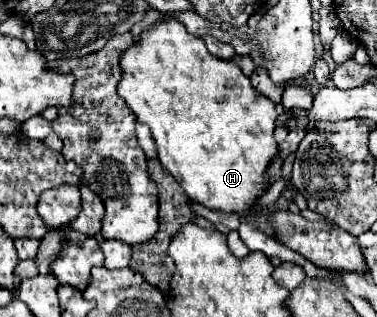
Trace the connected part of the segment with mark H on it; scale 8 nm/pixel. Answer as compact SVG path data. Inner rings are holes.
M161 17L155 25L145 29L119 59L121 81L117 93L135 113L139 123L149 125L161 165L175 177L183 191L197 203L231 213L247 213L267 185L267 165L277 153L273 139L277 105L257 93L233 61L223 61L211 55L201 37L187 33L183 23L175 17Z

